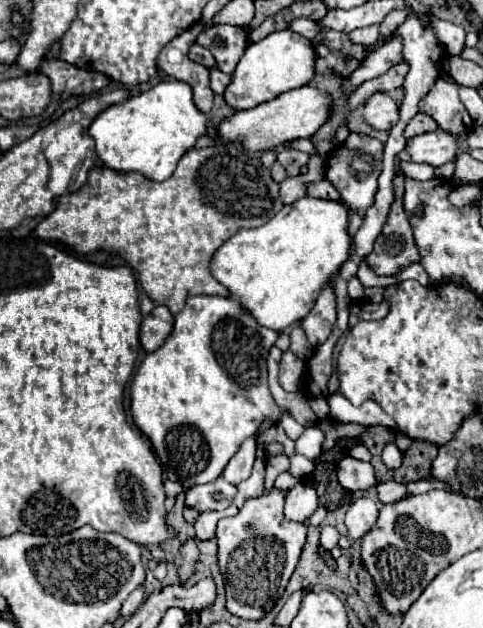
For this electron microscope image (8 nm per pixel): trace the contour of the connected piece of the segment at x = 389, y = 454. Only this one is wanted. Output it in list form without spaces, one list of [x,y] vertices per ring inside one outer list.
[[[387,443],[383,449],[383,463],[389,469],[397,469],[401,465],[401,459],[403,459],[403,453],[399,451],[399,447],[395,443]]]

